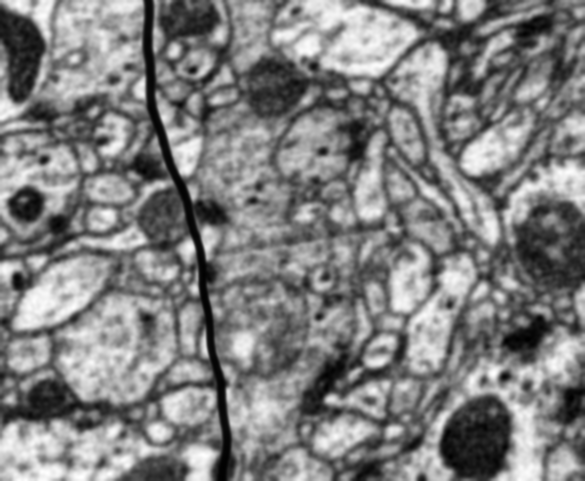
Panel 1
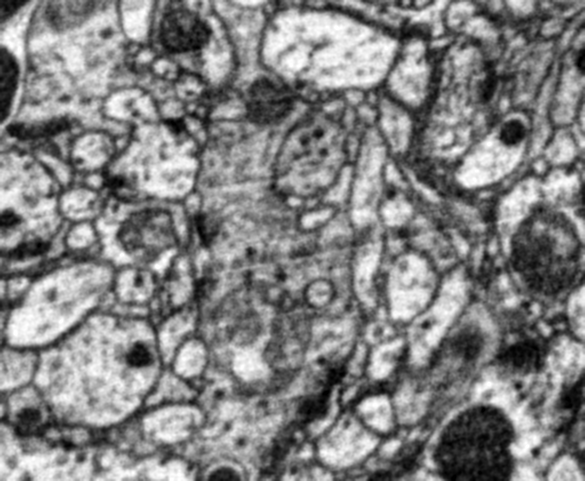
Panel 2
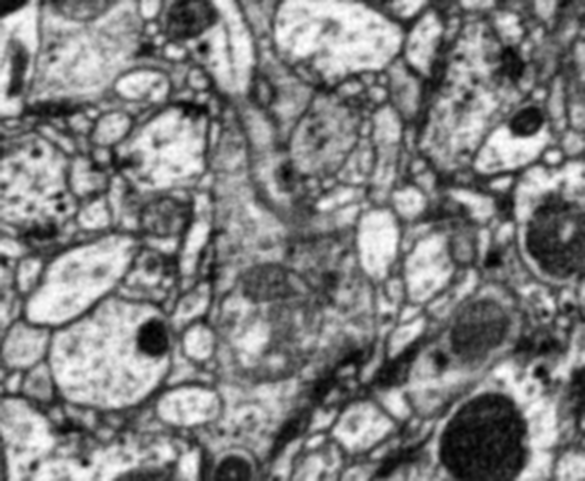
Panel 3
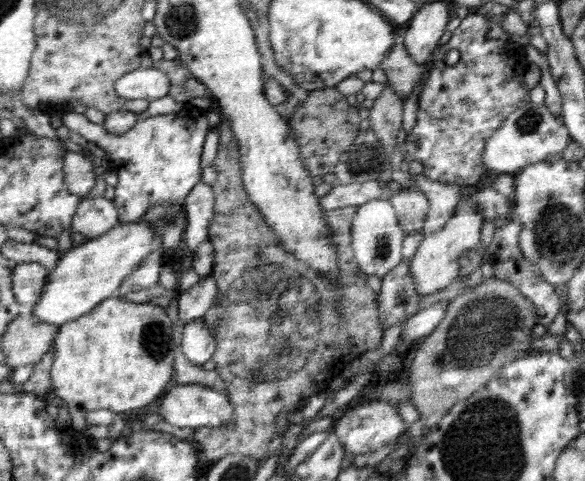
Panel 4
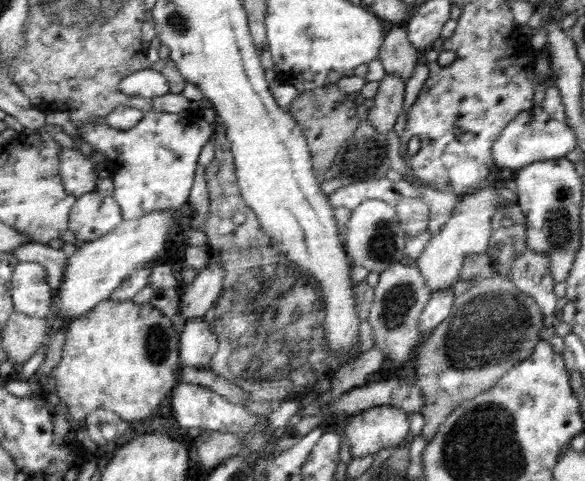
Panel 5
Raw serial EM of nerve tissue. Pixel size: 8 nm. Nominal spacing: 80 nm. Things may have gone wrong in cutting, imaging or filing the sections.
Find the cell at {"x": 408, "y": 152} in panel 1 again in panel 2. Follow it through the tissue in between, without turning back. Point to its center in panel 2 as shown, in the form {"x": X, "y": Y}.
{"x": 397, "y": 124}

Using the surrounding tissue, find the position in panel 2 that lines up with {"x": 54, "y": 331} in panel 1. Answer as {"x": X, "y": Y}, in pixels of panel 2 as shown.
{"x": 35, "y": 352}

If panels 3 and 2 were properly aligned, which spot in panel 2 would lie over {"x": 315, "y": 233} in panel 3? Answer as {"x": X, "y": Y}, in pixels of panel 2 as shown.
{"x": 303, "y": 248}

